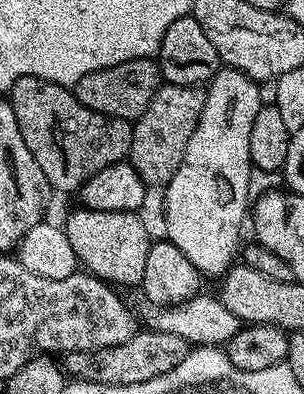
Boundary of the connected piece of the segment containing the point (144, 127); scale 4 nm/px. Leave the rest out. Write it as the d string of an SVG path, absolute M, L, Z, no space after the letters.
M161 83L160 89L150 98L150 106L132 124L132 145L128 160L138 170L145 185L166 186L178 174L186 146L190 146L190 134L202 118L202 106L206 106L206 91L203 87L190 84Z

